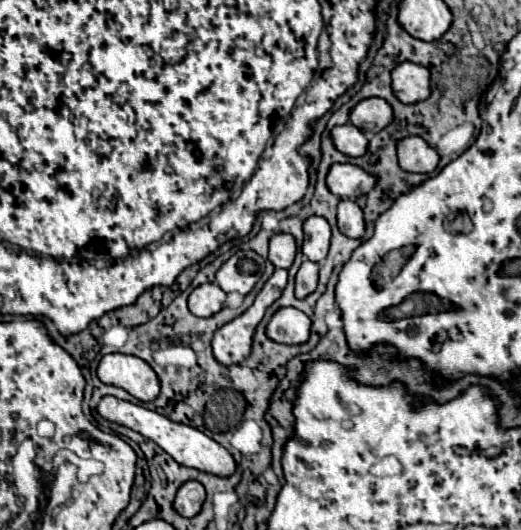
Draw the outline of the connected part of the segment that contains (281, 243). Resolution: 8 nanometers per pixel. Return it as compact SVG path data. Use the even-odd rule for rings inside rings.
M274 234L270 238L270 254L268 260L276 268L288 270L296 258L296 240L292 234Z

